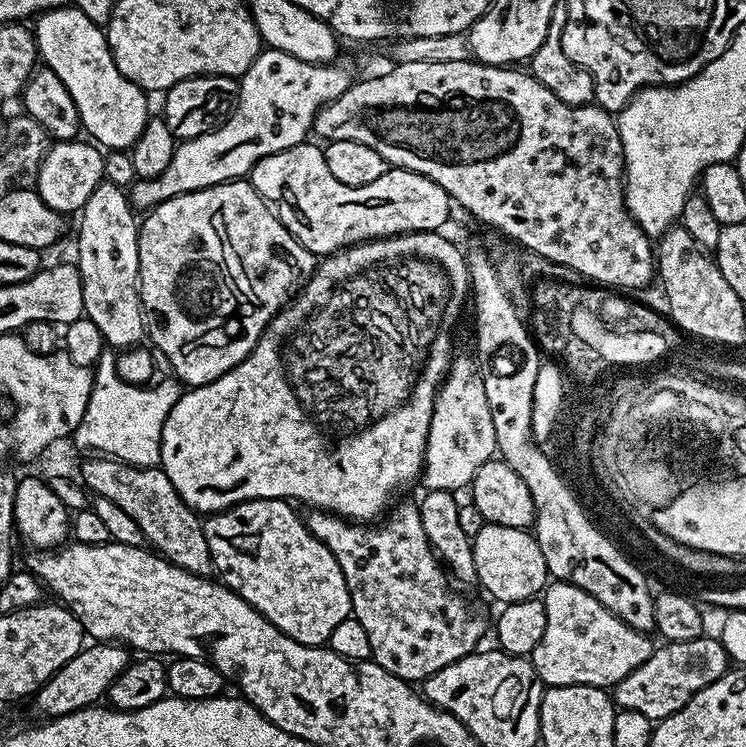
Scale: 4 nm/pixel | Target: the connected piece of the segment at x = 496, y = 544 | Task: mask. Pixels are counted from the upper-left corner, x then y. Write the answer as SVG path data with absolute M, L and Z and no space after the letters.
M485 523L484 528L478 531L476 538L473 539L472 553L474 554L474 566L476 567L479 587L484 587L494 599L500 600L501 605L539 597L549 583L550 577L546 566L546 558L542 558L542 550L531 531Z

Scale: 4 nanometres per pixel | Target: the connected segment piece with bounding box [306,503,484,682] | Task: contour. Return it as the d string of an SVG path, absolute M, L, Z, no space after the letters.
M415 503L398 504L391 509L392 517L390 512L387 518L381 519L375 526L345 520L342 516L323 510L309 511L306 523L314 536L332 551L346 578L352 599L352 616L362 622L366 629L372 659L382 666L382 670L398 678L423 682L430 674L450 666L450 662L458 662L481 647L484 620L478 613L472 612L471 606L458 593L452 592L449 573L430 546L426 530L422 530L419 507Z

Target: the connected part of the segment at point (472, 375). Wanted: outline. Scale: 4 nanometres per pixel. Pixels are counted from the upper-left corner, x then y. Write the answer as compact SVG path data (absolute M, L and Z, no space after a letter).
M468 356L453 359L436 395L427 450L424 452L424 467L420 475L420 482L423 482L427 491L442 489L458 492L462 487L469 487L478 466L493 459L496 452L493 415L487 405L479 361Z

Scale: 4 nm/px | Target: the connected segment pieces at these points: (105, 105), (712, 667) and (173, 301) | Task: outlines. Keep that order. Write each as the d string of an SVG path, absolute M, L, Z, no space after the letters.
M65 6L63 8L49 8L47 12L39 13L34 20L34 35L36 50L43 67L54 70L58 78L70 90L70 98L78 106L80 122L85 133L89 132L91 139L104 150L128 150L136 143L144 127L148 125L148 100L144 89L130 82L118 70L108 45L105 29L99 24L90 22L86 14L82 14L79 6Z
M705 634L690 642L664 642L661 645L661 648L659 645L653 650L646 662L642 662L642 666L638 666L638 670L630 670L630 674L626 674L626 678L622 678L614 686L614 703L617 709L638 710L638 714L646 714L646 718L653 722L665 720L670 714L682 710L682 706L686 706L686 702L690 702L694 694L706 690L706 686L718 682L718 678L730 671L728 652L715 635Z
M247 179L229 180L226 184L215 184L197 192L172 196L169 200L163 200L161 204L156 205L145 216L148 217L145 220L143 218L139 225L138 262L140 263L139 291L146 321L146 336L149 341L152 339L156 343L157 350L176 367L175 379L185 385L209 384L234 366L238 366L238 362L245 360L254 350L268 323L280 313L285 304L289 303L297 285L307 284L310 277L316 273L317 257L313 256L310 250L306 250L306 246L302 246L298 238L290 234L290 230L286 230L286 226L278 219L272 205L260 197L258 190L254 190L254 186Z

